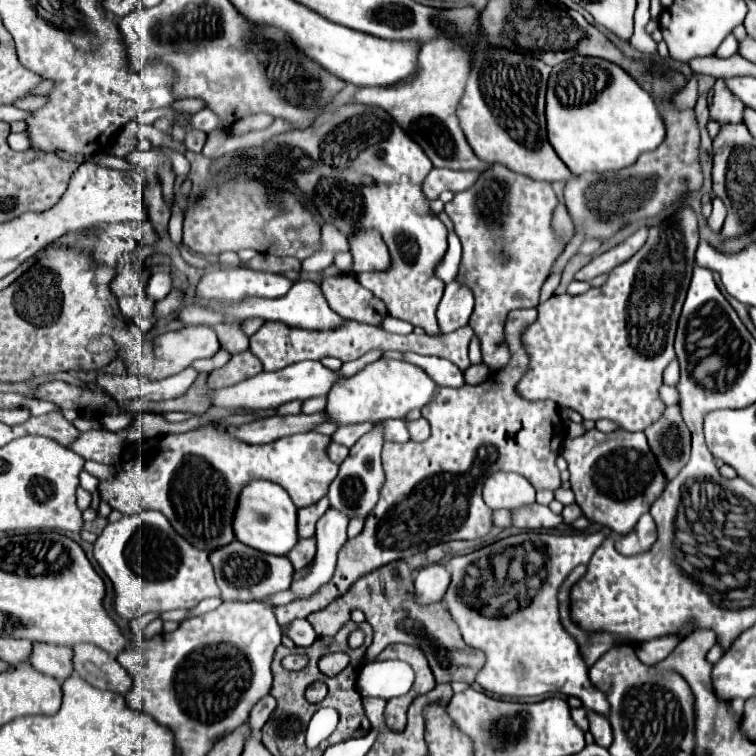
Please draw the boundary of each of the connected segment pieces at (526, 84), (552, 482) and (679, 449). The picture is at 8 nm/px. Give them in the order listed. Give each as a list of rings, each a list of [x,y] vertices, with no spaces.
[[[484,44],[476,46],[474,68],[466,84],[464,100],[458,106],[458,118],[468,144],[480,160],[508,166],[532,180],[566,182],[572,176],[546,138],[544,96],[550,70],[548,64],[536,58]]]
[[[536,308],[526,310],[512,310],[508,314],[504,334],[510,348],[510,360],[508,364],[498,370],[490,380],[478,384],[478,386],[460,386],[460,388],[438,388],[436,396],[428,406],[422,408],[422,416],[432,426],[432,436],[424,444],[416,442],[404,442],[404,444],[392,444],[386,442],[382,448],[382,470],[384,470],[384,484],[380,488],[380,500],[372,508],[372,512],[366,518],[364,530],[348,538],[348,542],[340,548],[336,572],[328,584],[324,584],[316,594],[304,600],[290,602],[286,606],[276,606],[274,614],[280,626],[286,626],[288,622],[296,618],[306,618],[312,612],[318,612],[328,606],[328,602],[336,600],[340,594],[352,586],[362,574],[376,570],[378,566],[384,566],[394,560],[406,560],[418,552],[428,550],[434,544],[450,542],[450,540],[474,540],[486,536],[492,528],[492,510],[482,504],[482,484],[484,480],[498,472],[518,472],[522,474],[536,490],[556,490],[560,486],[560,470],[556,468],[554,460],[560,454],[562,438],[566,436],[564,422],[560,418],[558,406],[554,402],[524,402],[514,390],[516,382],[524,376],[524,370],[528,368],[528,356],[522,350],[520,334],[536,320],[538,312]]]
[[[668,406],[644,434],[648,436],[648,444],[666,482],[674,480],[690,460],[690,430],[680,418],[680,408]]]

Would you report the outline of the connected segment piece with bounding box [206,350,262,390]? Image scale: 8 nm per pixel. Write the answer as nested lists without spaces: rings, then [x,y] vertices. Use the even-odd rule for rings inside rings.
[[[244,350],[244,352],[234,354],[224,368],[214,370],[206,380],[206,386],[212,390],[234,386],[234,384],[248,380],[260,372],[262,372],[262,364],[258,362],[258,358],[252,356],[250,350]]]

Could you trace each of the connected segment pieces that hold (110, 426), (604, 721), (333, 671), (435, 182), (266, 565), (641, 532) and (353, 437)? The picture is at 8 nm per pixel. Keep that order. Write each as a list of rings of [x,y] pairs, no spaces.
[[[116,414],[116,416],[102,416],[100,422],[106,430],[122,430],[128,422],[132,422],[132,414]]]
[[[588,710],[588,722],[590,722],[590,732],[594,736],[594,742],[608,748],[612,744],[612,728],[610,728],[608,718]]]
[[[344,652],[326,654],[324,658],[320,658],[320,672],[326,676],[336,676],[340,670],[346,668],[348,662],[350,662],[350,658]]]
[[[432,168],[424,180],[424,194],[430,200],[436,200],[444,190],[462,192],[468,190],[476,182],[476,172],[460,172],[448,168]]]
[[[238,540],[230,542],[228,546],[220,546],[220,550],[212,550],[208,556],[214,566],[216,584],[222,590],[224,600],[242,600],[242,602],[260,600],[260,598],[266,598],[270,594],[290,588],[294,568],[286,556],[274,556],[274,554],[260,552],[256,548],[244,546]]]
[[[642,514],[638,524],[634,526],[632,532],[616,540],[616,550],[624,556],[634,556],[650,550],[650,546],[656,542],[656,524],[650,514]]]
[[[372,422],[342,424],[342,426],[338,428],[338,432],[332,436],[332,440],[350,448],[350,446],[354,446],[354,442],[356,442],[360,436],[364,436],[364,434],[366,434],[366,432],[370,432],[372,428],[374,428],[374,424],[372,424]]]

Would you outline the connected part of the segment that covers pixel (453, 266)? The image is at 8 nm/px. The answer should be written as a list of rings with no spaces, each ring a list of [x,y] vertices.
[[[454,232],[448,234],[448,250],[444,254],[444,258],[436,264],[434,274],[444,282],[450,284],[456,274],[458,274],[458,264],[460,264],[460,240]]]

